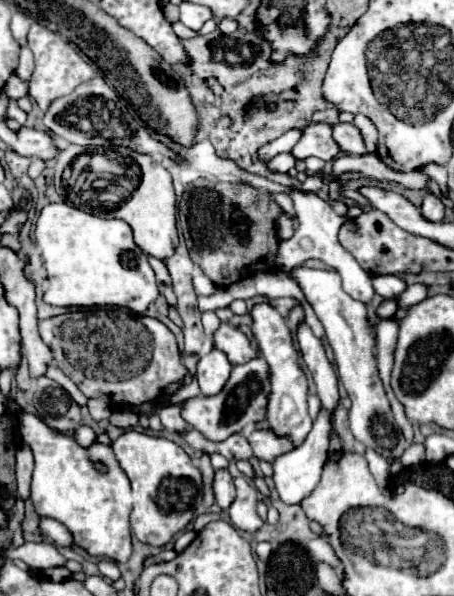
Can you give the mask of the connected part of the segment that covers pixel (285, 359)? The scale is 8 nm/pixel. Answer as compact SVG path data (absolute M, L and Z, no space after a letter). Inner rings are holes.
M265 302L255 304L249 316L253 318L251 330L257 340L257 347L271 368L271 396L269 396L269 406L267 406L267 420L275 434L289 436L293 444L299 446L307 438L313 420L307 414L307 378L297 364L297 350L293 346L291 332L283 316L271 304L265 304Z

